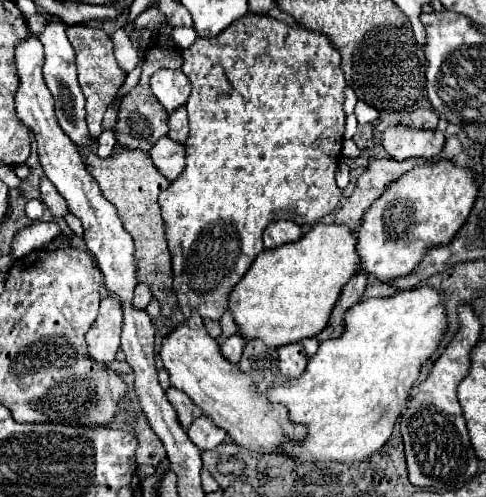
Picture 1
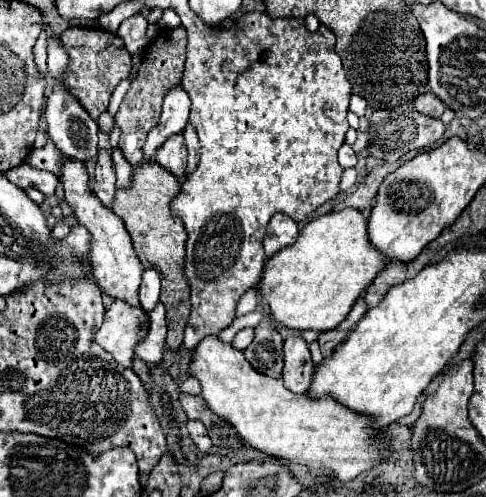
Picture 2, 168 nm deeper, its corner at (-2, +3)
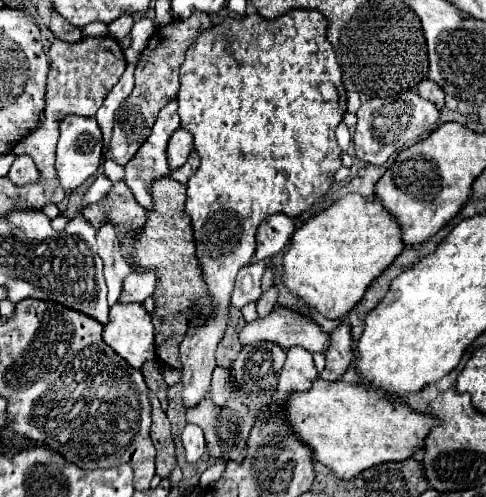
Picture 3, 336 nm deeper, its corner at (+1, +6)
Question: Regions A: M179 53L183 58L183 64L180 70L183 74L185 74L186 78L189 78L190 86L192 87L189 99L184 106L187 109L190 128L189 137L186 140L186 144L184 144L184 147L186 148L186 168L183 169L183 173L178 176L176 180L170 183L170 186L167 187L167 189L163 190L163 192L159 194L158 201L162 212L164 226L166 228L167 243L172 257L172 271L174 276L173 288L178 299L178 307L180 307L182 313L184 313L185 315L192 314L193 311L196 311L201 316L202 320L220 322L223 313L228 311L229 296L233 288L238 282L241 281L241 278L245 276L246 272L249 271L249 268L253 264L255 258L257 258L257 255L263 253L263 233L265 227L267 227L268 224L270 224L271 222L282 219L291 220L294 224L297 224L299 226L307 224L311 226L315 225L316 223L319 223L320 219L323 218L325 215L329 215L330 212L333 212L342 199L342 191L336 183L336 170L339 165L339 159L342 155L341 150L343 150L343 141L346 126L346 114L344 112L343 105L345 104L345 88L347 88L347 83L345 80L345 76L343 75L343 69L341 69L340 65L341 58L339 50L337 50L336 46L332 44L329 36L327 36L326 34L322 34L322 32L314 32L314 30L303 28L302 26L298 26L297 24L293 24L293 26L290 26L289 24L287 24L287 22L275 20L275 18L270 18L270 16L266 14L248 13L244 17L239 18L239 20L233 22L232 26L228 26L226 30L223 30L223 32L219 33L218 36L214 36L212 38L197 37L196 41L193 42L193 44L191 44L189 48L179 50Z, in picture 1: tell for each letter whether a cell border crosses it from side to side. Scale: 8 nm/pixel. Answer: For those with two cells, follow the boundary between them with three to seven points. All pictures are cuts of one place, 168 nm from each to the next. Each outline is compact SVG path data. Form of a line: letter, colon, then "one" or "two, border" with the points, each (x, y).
A: one

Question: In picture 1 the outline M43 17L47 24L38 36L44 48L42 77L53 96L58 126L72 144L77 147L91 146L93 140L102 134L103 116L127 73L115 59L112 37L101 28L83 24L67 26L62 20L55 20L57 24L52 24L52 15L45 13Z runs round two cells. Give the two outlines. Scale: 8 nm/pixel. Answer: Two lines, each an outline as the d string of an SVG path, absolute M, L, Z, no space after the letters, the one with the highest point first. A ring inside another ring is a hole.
M48 13L43 14L47 24L45 29L38 36L44 48L44 61L42 62L42 77L45 85L49 88L54 100L54 114L57 116L58 126L62 133L69 137L72 144L83 147L91 146L94 138L88 129L86 121L86 98L81 90L76 70L76 54L71 42L66 34L66 23L62 20L55 20L57 24L52 24L53 16Z
M83 24L68 25L66 34L76 54L76 70L78 81L86 98L86 121L92 138L97 139L102 134L103 116L113 103L119 87L123 85L127 73L124 72L114 56L112 37L98 27L87 27Z

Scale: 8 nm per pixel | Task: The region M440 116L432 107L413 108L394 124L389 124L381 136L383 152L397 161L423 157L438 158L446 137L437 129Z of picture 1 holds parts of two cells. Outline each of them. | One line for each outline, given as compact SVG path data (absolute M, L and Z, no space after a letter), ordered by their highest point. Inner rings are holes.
M419 106L413 108L410 112L399 120L402 125L413 127L415 129L434 129L437 128L440 116L432 107Z
M400 122L389 124L381 136L383 152L397 161L423 157L438 158L446 137L439 129L415 129Z

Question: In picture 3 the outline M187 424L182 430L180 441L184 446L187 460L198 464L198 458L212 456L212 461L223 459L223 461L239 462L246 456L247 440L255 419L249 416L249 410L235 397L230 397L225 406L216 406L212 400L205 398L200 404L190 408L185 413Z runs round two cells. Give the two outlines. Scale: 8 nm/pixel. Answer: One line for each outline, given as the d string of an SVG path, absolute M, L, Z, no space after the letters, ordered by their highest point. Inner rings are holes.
M230 397L225 406L216 406L212 400L205 398L200 404L190 408L185 413L187 423L197 424L204 431L206 442L206 454L212 456L212 461L223 459L223 461L239 462L246 456L247 440L255 419L249 416L249 410L235 397Z
M187 423L184 430L180 435L180 441L184 446L185 455L187 460L192 463L198 464L198 458L206 456L206 442L204 431L202 431L197 424Z

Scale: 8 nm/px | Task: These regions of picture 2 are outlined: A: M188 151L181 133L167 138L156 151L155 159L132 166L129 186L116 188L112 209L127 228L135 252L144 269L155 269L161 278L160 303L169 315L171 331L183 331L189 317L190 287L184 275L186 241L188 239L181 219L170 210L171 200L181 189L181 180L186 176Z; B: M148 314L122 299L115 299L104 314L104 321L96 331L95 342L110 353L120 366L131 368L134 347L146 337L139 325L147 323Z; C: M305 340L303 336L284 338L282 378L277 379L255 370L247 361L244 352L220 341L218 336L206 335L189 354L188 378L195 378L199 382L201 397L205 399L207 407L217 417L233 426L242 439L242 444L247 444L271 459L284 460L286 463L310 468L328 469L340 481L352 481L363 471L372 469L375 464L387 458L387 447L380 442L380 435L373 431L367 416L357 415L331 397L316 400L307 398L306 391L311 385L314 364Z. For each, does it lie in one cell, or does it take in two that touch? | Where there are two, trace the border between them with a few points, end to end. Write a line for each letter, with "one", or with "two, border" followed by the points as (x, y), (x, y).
A: two, border (153, 160), (156, 160), (180, 181)
B: one
C: two, border (282, 378), (282, 382), (290, 390), (305, 394)

